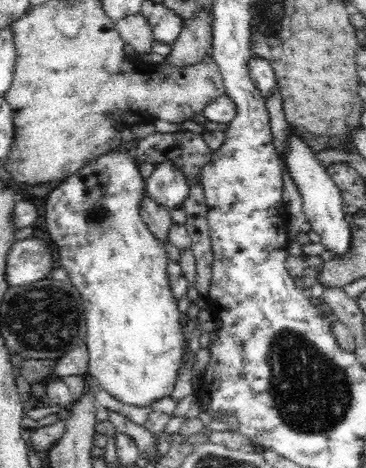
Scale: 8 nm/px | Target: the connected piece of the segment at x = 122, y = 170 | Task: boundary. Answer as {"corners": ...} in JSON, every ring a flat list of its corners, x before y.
{"corners":[[111,150,107,154,99,156,79,172,74,172,68,176,63,182,59,183,53,190,46,195,45,200,45,224,47,232,51,236,51,240,57,244,59,249,59,260,57,266,63,266,68,273,68,281,81,294,86,318,86,345,88,348,89,364,88,372,97,382,97,386,105,390,123,402,123,404,131,404,131,406,151,406,156,400,161,400,165,396,169,396,173,392,173,386,179,378,179,370,183,364,183,356,185,356,185,336,183,335,183,326,181,325,181,311,177,307,178,301,173,295,171,283,169,283,167,252,161,241,157,239,149,230,148,224,140,215,140,202,146,189,145,179,135,163,137,158,131,156,129,152,119,152]]}

